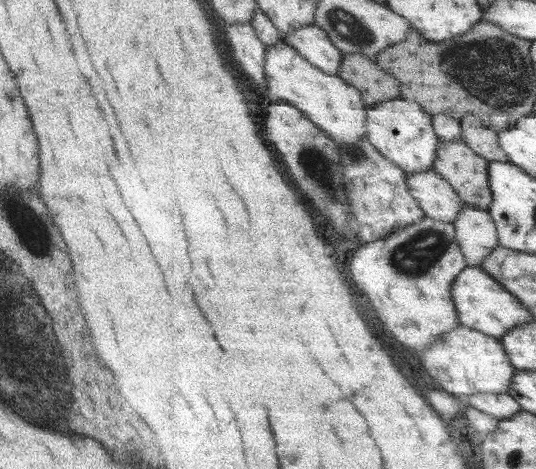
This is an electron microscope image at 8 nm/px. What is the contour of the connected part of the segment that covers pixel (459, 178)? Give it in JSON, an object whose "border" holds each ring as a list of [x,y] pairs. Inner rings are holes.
{"border":[[[457,139],[440,142],[433,169],[454,186],[456,193],[460,195],[465,205],[471,205],[488,212],[490,205],[493,203],[493,191],[489,179],[489,164],[490,161],[475,153],[463,139]]]}

